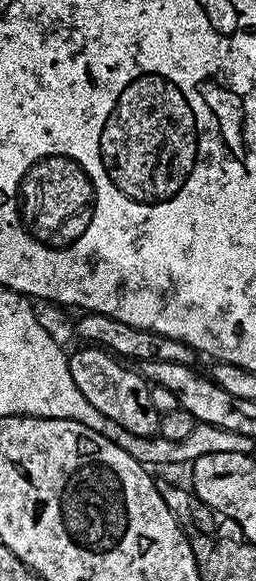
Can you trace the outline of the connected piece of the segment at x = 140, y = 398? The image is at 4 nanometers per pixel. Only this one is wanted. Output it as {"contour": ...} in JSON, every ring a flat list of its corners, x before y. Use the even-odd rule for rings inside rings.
{"contour":[[86,344,75,354,69,355,72,380,76,380,76,388,84,392,84,400,96,408,96,412,104,412,108,420,116,420,120,428,128,428,136,436,153,438,158,434,159,412,156,404,152,404,151,383,142,377,137,369,126,370,127,363,119,360,109,350,103,350,93,344]]}

